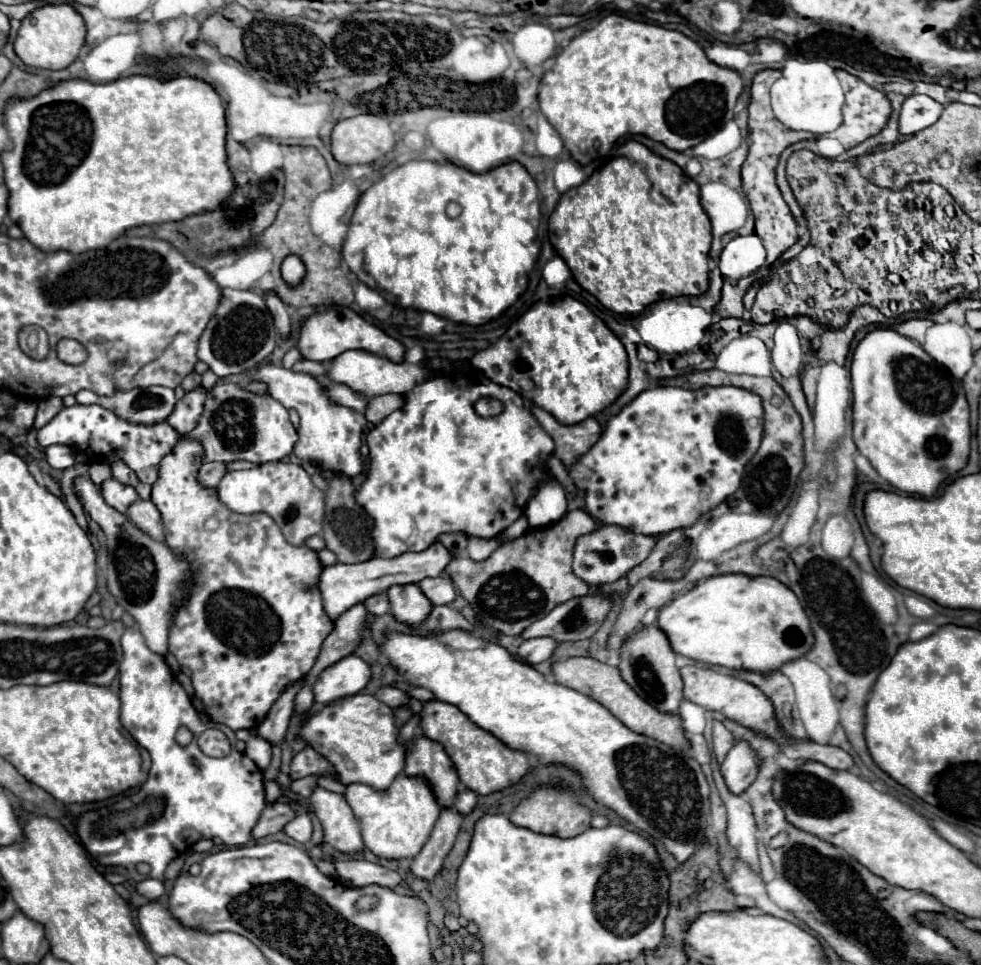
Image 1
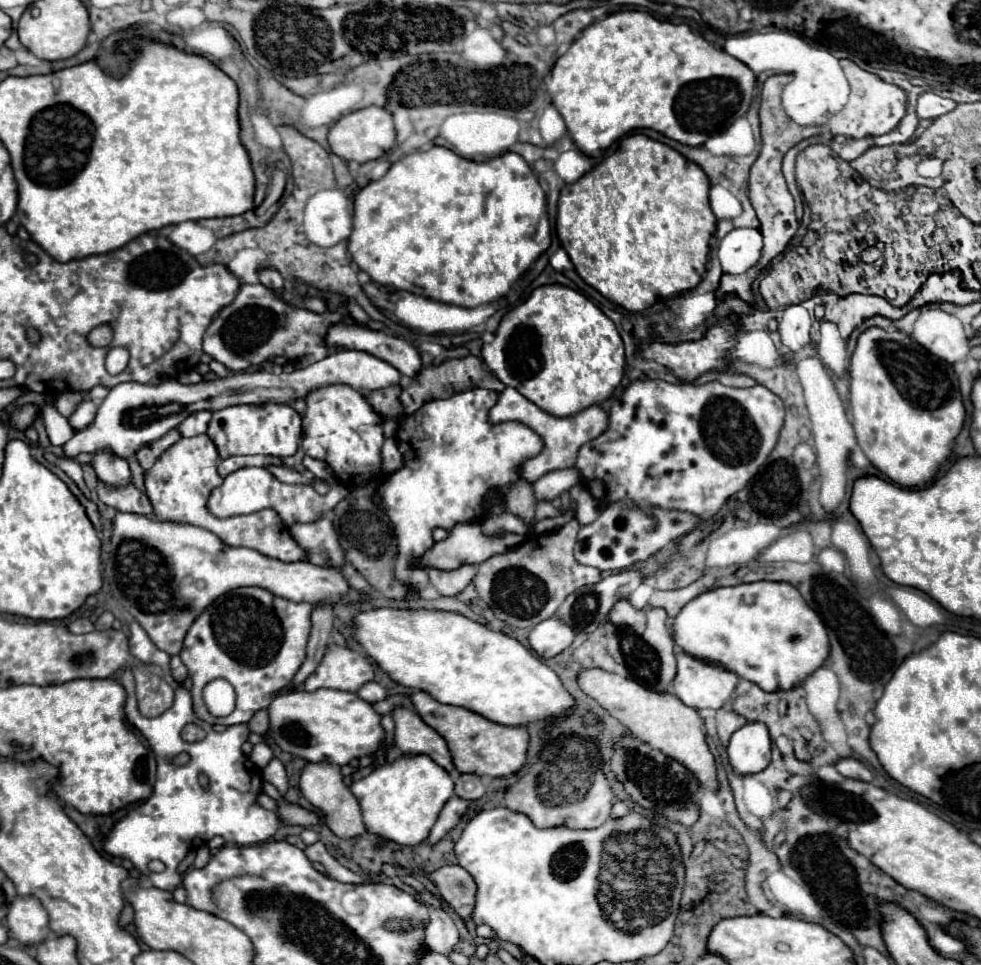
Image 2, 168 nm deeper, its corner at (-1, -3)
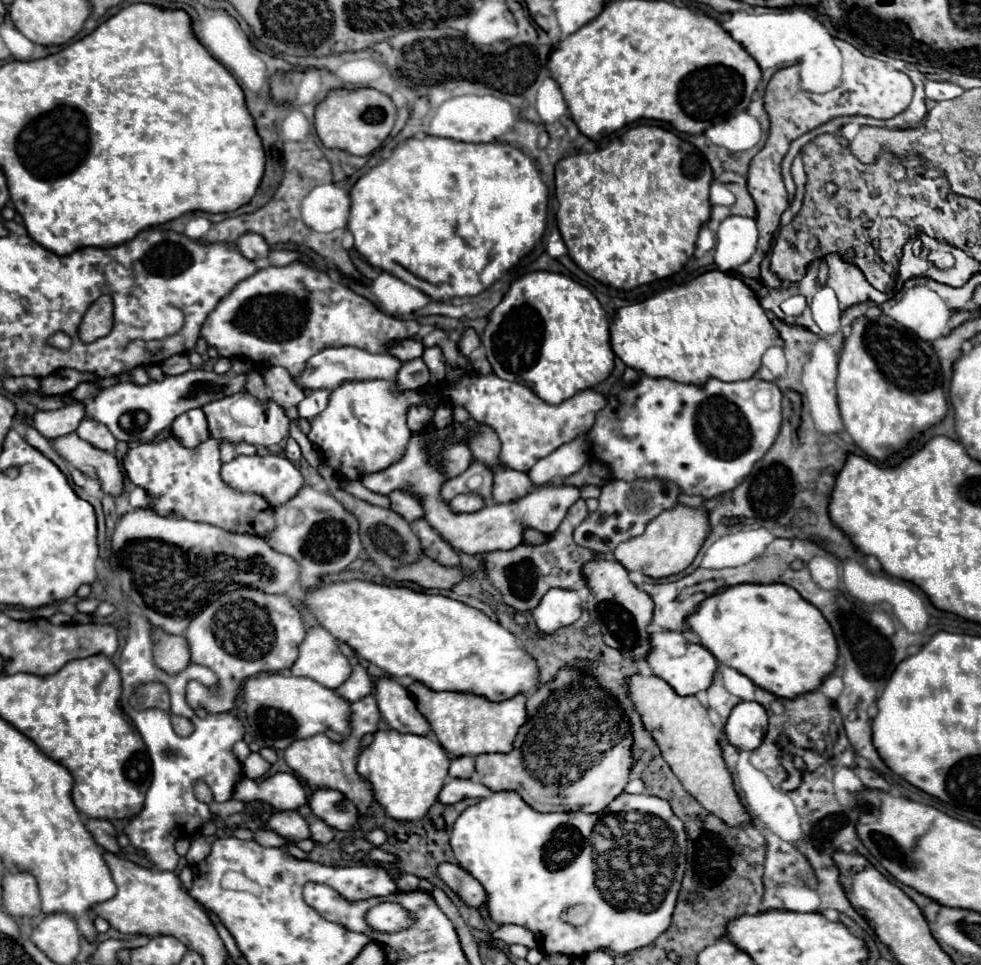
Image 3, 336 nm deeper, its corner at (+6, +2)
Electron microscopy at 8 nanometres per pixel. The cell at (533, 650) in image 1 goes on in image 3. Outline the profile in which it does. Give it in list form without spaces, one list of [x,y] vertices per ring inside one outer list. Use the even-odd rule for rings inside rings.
[[[551,588],[533,610],[537,628],[545,634],[553,634],[557,628],[573,624],[583,610],[583,598],[577,590]]]

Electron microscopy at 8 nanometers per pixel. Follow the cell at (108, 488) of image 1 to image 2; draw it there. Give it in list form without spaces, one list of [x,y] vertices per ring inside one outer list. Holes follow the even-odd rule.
[[[102,453],[102,455],[94,455],[92,467],[98,475],[98,481],[108,487],[122,487],[130,483],[130,469],[126,459],[120,459],[110,453]]]

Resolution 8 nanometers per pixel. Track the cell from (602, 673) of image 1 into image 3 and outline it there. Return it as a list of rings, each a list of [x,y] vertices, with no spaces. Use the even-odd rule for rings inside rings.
[[[631,676],[627,680],[631,698],[643,716],[645,728],[653,734],[661,748],[665,762],[671,766],[673,774],[681,780],[683,788],[711,814],[723,818],[729,826],[751,824],[751,816],[741,804],[731,772],[723,760],[723,750],[719,746],[721,730],[711,724],[707,708],[695,696],[679,696],[665,680],[659,676]]]

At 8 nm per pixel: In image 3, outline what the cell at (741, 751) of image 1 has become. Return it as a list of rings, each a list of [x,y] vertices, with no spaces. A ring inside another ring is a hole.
[[[739,702],[725,724],[727,740],[739,750],[755,750],[767,732],[767,710],[759,702]]]

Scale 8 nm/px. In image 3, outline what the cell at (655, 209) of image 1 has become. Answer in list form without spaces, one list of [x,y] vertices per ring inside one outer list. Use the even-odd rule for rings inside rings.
[[[637,126],[637,128],[630,128],[622,136],[614,138],[601,150],[565,156],[555,164],[555,196],[559,200],[557,226],[559,226],[559,232],[563,236],[565,246],[569,250],[569,256],[575,260],[575,264],[581,270],[585,270],[589,276],[593,276],[595,280],[599,280],[607,286],[613,286],[619,290],[633,290],[641,284],[651,284],[655,280],[661,280],[661,278],[667,278],[667,276],[679,272],[685,266],[685,262],[693,256],[699,228],[703,222],[709,220],[709,214],[711,214],[711,204],[709,204],[711,182],[713,182],[711,166],[705,160],[705,156],[693,144],[681,140],[677,134],[673,134],[671,130],[665,130],[661,126]]]

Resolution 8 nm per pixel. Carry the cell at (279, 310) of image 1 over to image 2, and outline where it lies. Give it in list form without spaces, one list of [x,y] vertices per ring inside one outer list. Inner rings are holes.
[[[264,269],[258,275],[260,275],[260,283],[262,285],[266,285],[270,291],[274,291],[274,295],[282,297],[282,293],[284,293],[284,279],[282,279],[282,275],[278,271]]]

